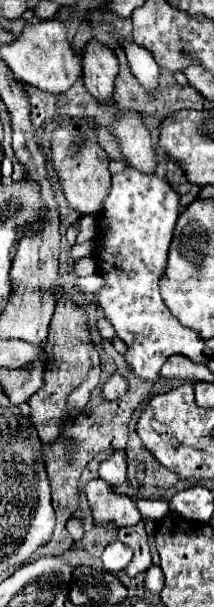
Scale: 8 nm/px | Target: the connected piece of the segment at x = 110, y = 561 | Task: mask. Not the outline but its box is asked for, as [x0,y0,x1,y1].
[100,540,132,573]

